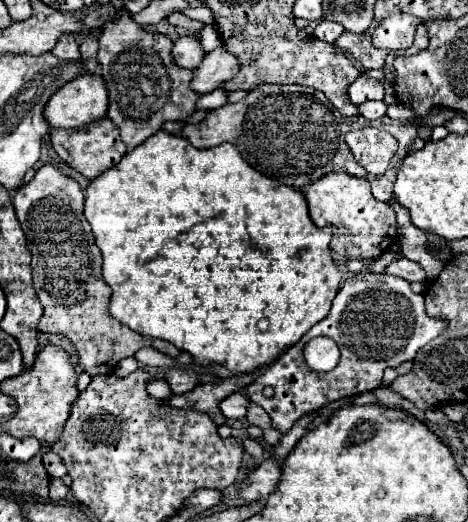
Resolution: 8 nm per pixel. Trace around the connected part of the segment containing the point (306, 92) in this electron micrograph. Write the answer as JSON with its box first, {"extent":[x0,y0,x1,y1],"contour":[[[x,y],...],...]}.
{"extent":[182,84,418,188],"contour":[[[262,84],[262,86],[254,88],[252,92],[248,92],[248,96],[242,102],[216,108],[216,110],[208,112],[208,116],[198,124],[186,124],[182,134],[196,148],[214,148],[222,142],[230,142],[240,150],[244,160],[252,168],[262,172],[264,176],[274,178],[280,184],[286,184],[292,188],[302,188],[306,184],[320,180],[328,172],[340,172],[342,164],[352,162],[352,154],[348,152],[348,144],[344,142],[344,134],[354,128],[364,128],[364,126],[374,126],[378,130],[386,130],[398,140],[400,148],[395,154],[396,162],[412,150],[412,142],[418,138],[418,128],[412,122],[398,122],[388,116],[382,116],[372,122],[360,114],[358,116],[344,116],[336,110],[336,106],[322,92],[318,92],[314,88],[306,88],[306,86],[296,86],[296,84]]]}

